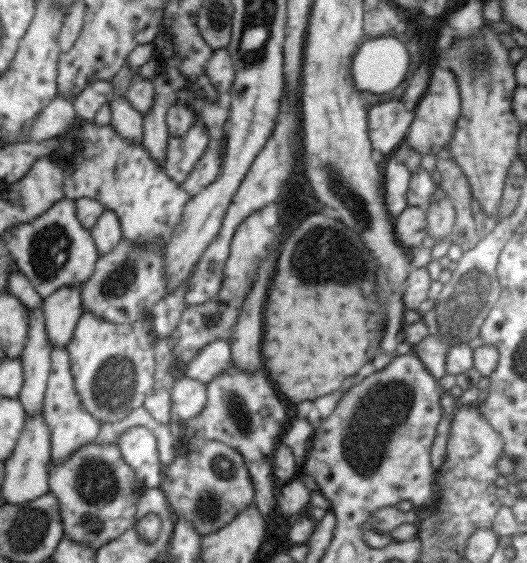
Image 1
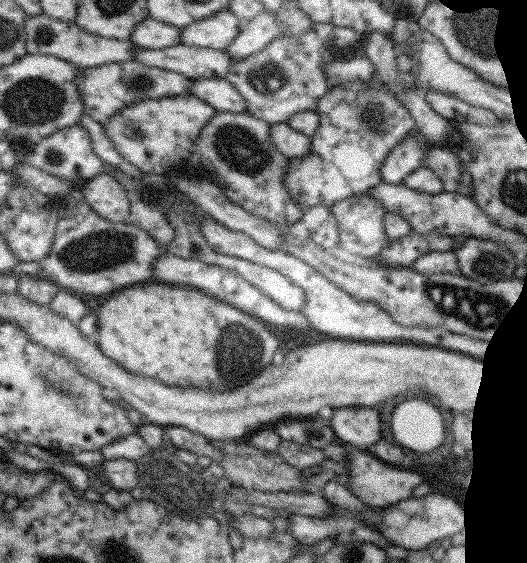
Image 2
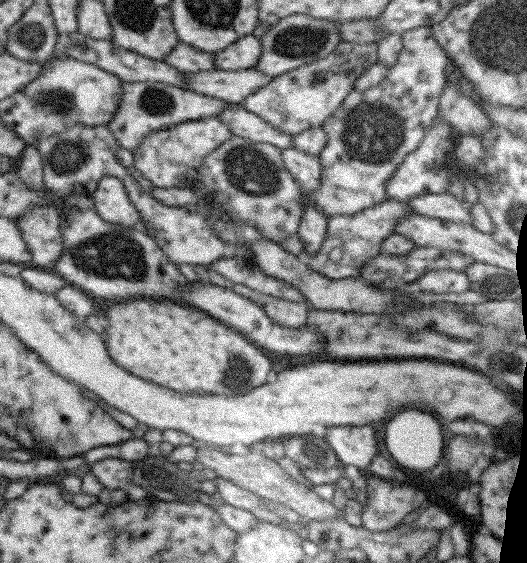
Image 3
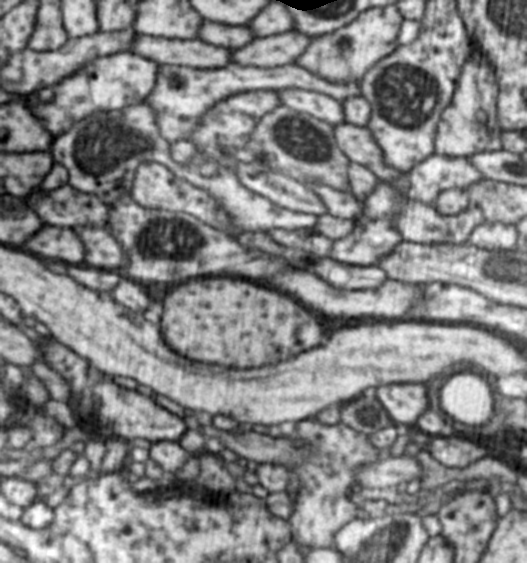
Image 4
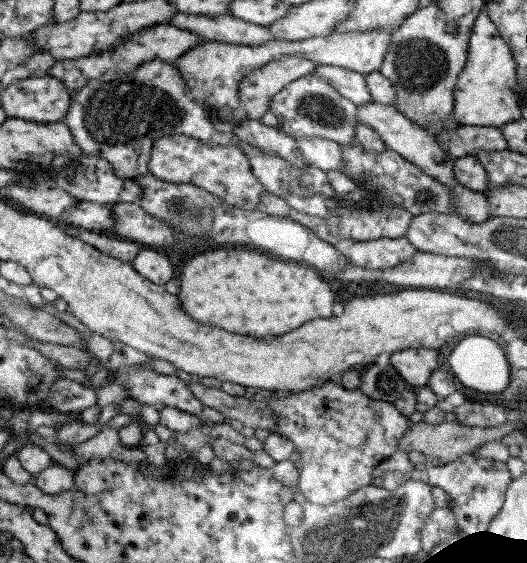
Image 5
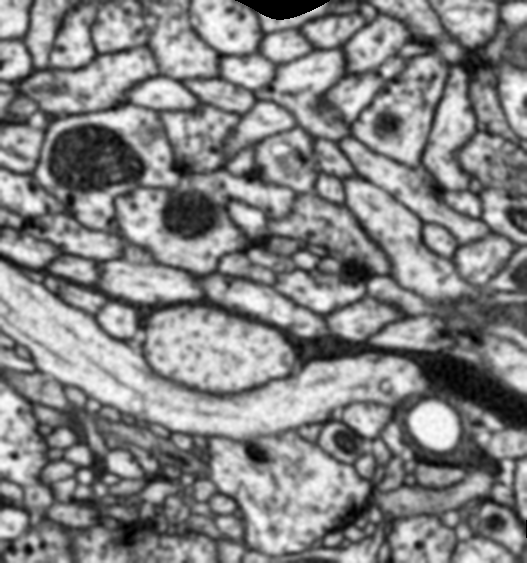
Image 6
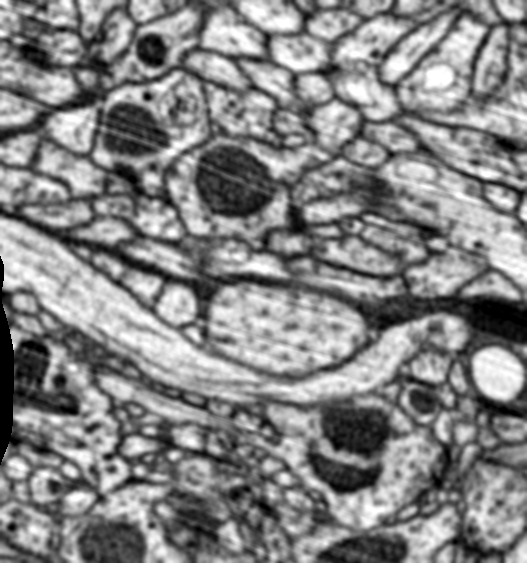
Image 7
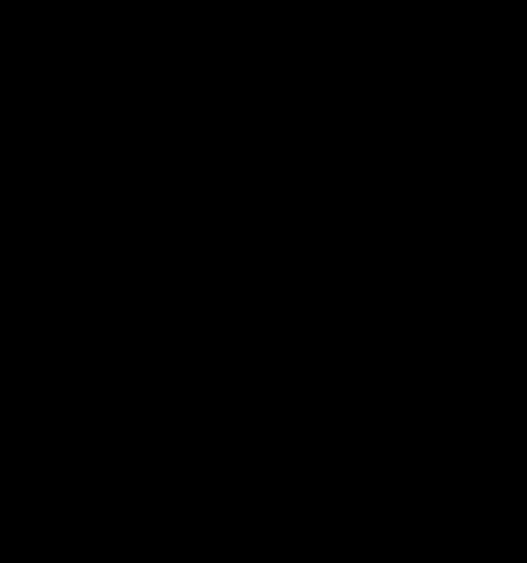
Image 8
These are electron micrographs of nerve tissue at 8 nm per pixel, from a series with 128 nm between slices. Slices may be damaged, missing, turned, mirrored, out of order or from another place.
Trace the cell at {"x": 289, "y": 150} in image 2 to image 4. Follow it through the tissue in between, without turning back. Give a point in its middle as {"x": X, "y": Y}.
{"x": 357, "y": 142}

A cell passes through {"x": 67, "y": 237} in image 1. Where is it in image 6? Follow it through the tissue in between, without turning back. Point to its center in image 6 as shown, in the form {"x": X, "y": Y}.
{"x": 375, "y": 44}

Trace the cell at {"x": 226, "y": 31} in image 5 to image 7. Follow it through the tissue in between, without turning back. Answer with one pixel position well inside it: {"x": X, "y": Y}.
{"x": 270, "y": 78}

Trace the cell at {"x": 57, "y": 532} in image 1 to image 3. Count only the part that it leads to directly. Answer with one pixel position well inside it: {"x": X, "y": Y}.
{"x": 33, "y": 38}

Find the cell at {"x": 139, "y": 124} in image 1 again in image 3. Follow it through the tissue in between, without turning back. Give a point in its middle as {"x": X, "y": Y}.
{"x": 430, "y": 170}

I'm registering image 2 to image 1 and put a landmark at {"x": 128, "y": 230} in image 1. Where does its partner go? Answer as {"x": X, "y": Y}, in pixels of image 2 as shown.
{"x": 280, "y": 160}

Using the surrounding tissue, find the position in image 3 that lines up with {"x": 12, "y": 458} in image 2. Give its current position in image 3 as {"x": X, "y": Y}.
{"x": 3, "y": 465}

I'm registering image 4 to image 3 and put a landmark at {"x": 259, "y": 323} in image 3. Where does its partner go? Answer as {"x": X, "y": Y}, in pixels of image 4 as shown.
{"x": 311, "y": 286}

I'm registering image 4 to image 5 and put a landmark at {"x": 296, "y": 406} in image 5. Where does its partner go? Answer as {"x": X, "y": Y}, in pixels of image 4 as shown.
{"x": 281, "y": 435}

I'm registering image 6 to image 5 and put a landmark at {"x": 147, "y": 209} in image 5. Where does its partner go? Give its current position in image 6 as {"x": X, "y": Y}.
{"x": 109, "y": 262}

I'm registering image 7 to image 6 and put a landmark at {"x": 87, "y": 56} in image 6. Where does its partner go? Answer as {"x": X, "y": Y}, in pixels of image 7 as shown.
{"x": 124, "y": 31}

